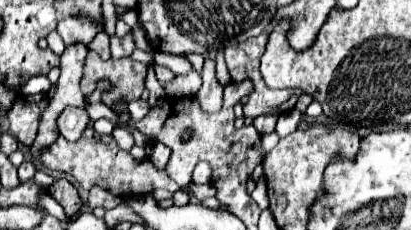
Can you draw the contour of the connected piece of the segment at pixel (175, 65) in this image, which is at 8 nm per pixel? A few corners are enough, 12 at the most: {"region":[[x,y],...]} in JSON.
{"region":[[155,52],[155,64],[177,76],[193,70],[187,58]]}

